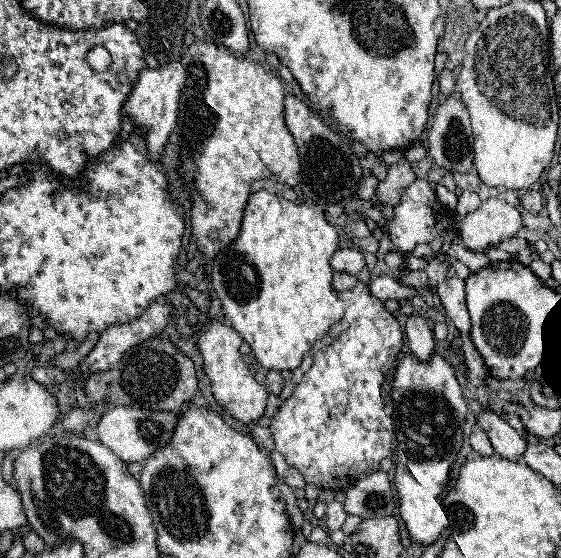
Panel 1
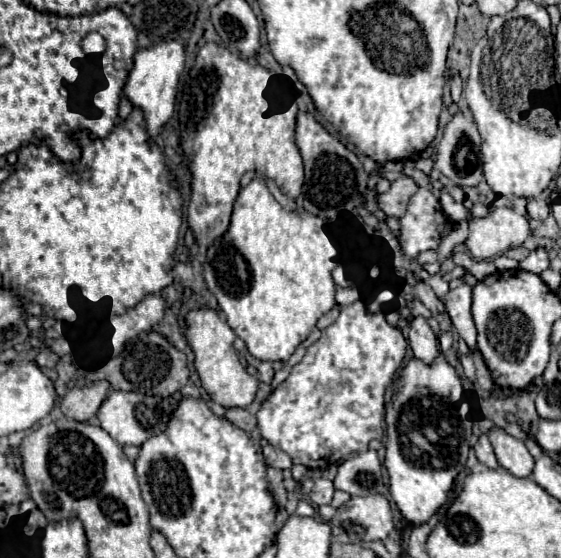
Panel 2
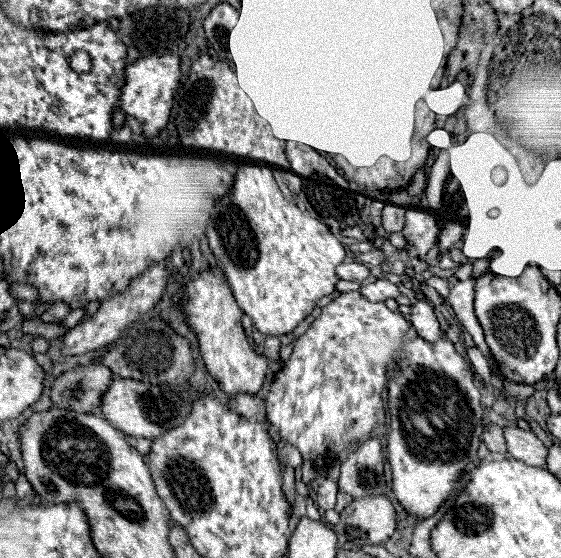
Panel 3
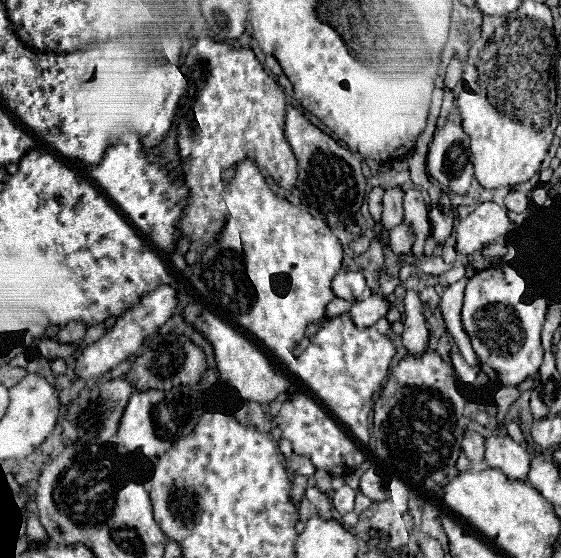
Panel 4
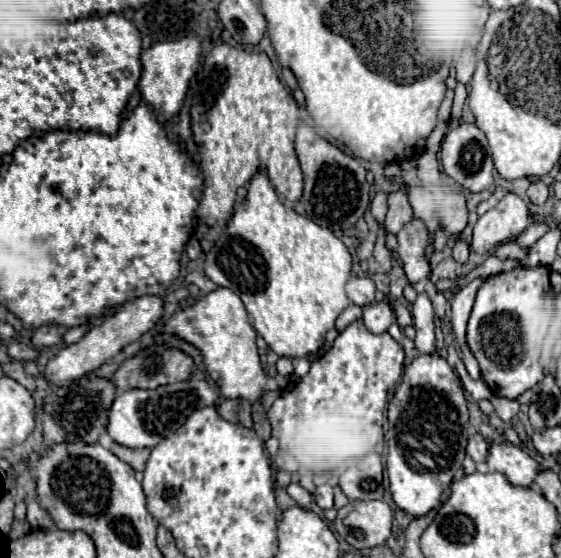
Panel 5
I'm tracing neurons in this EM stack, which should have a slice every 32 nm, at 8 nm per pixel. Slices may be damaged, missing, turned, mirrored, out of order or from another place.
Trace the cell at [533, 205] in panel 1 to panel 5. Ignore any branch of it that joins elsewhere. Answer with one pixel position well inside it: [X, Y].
[538, 192]

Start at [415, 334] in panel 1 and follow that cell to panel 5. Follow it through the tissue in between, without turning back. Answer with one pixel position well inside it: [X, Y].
[424, 314]

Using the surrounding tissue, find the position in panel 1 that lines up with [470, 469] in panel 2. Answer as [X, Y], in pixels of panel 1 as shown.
[464, 457]

